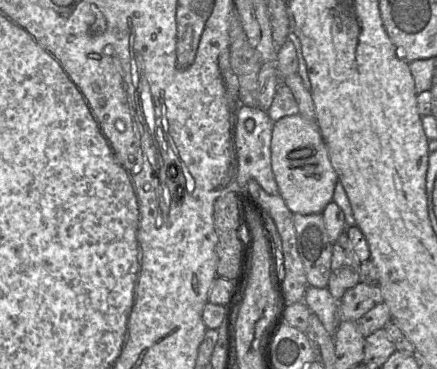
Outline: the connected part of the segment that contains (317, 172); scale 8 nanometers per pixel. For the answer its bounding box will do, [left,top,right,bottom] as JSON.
[271,114,338,214]

